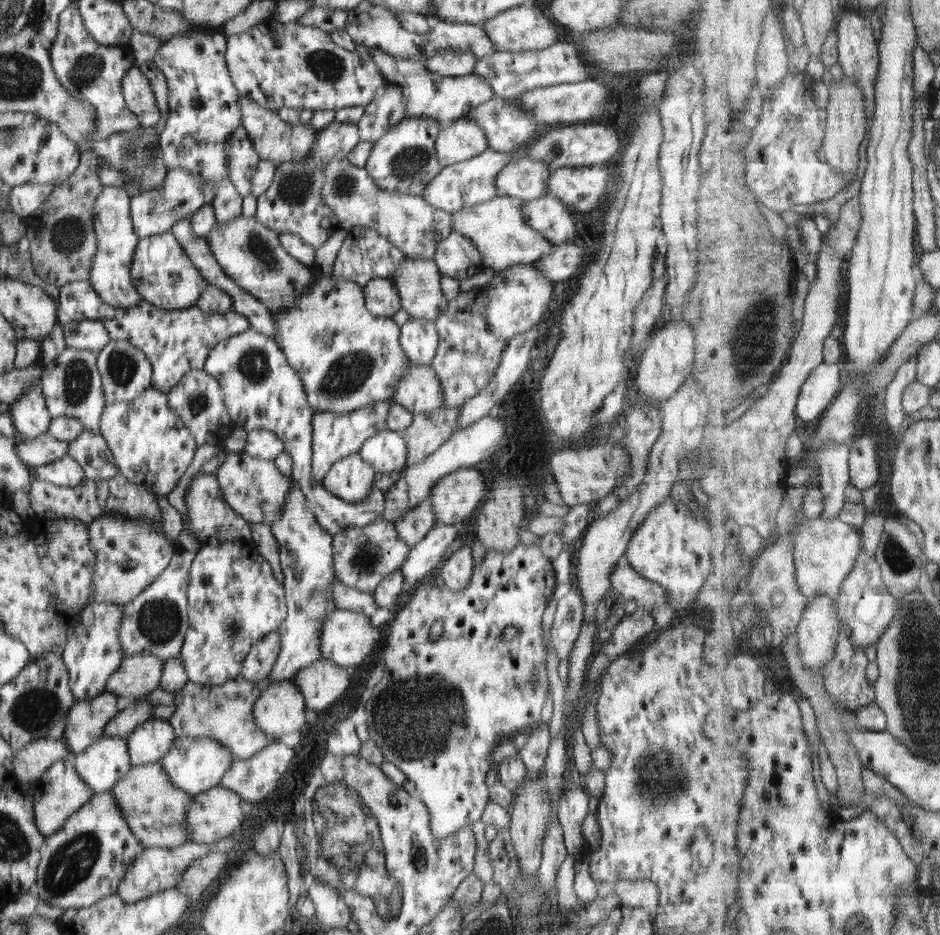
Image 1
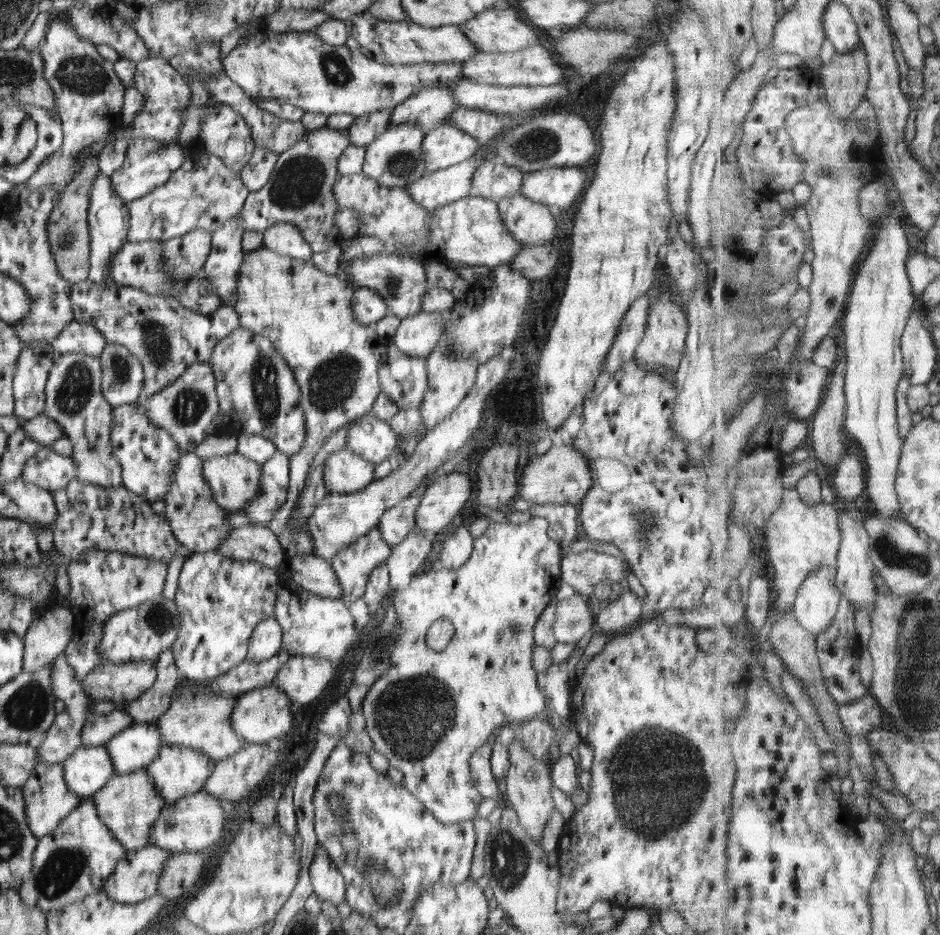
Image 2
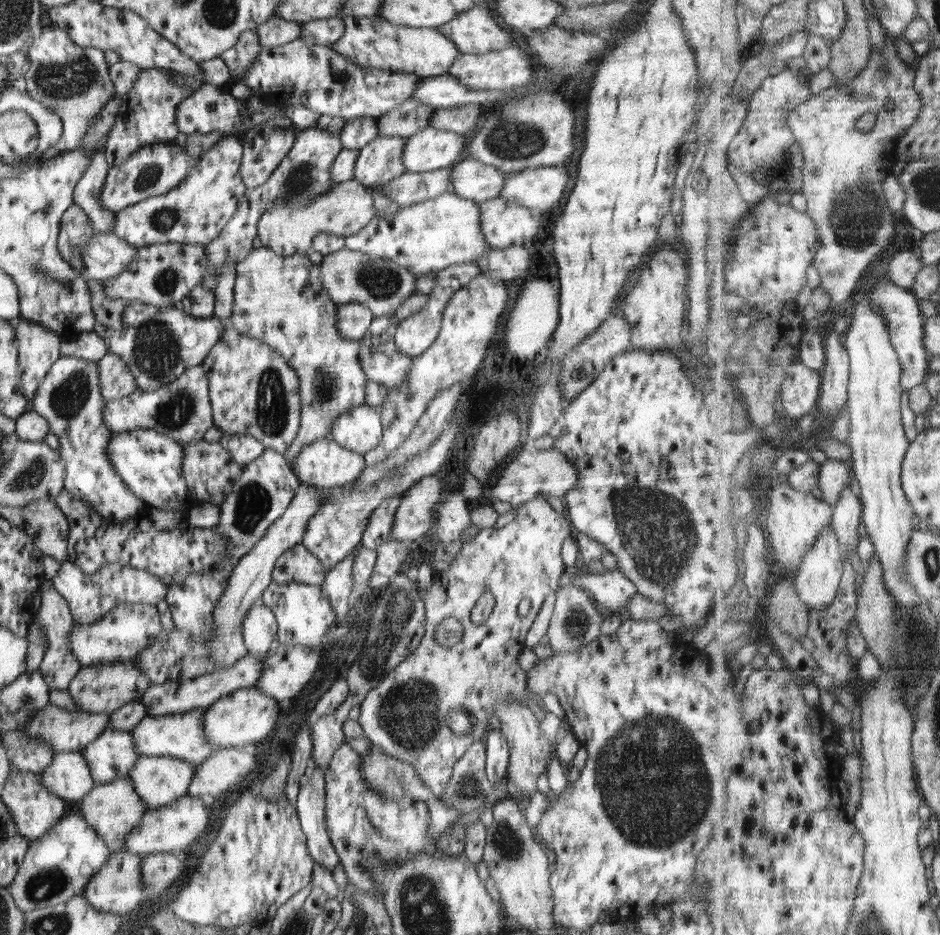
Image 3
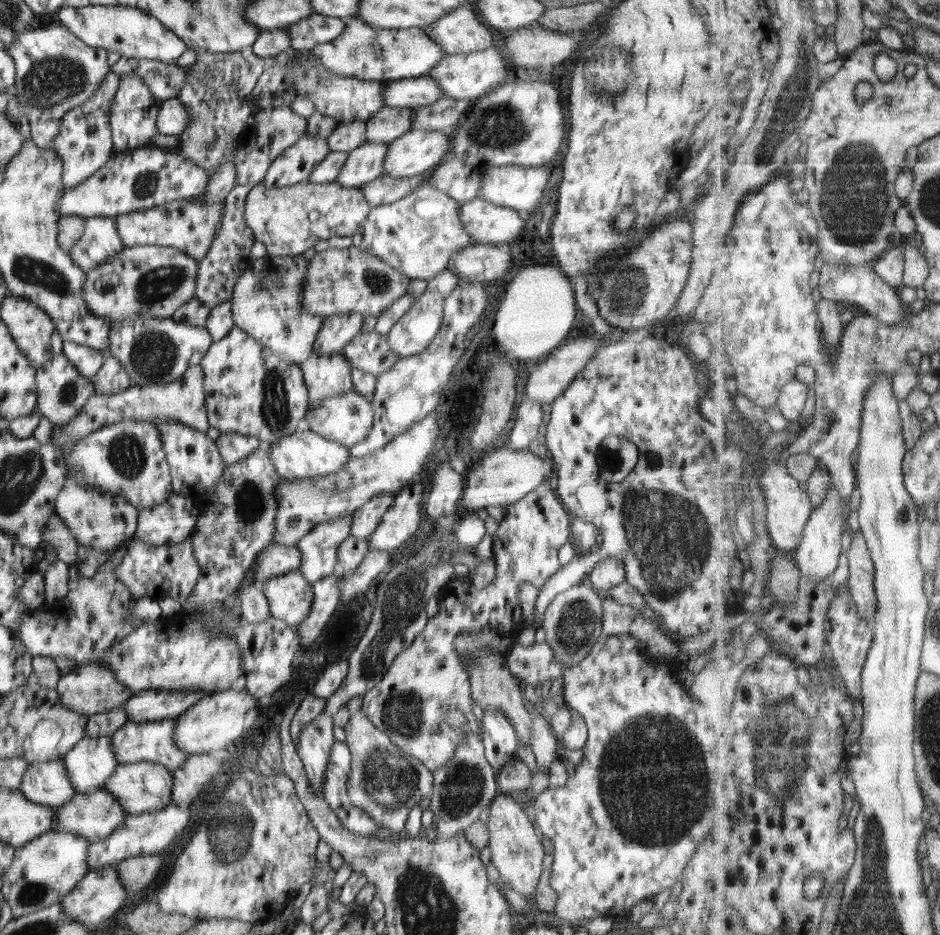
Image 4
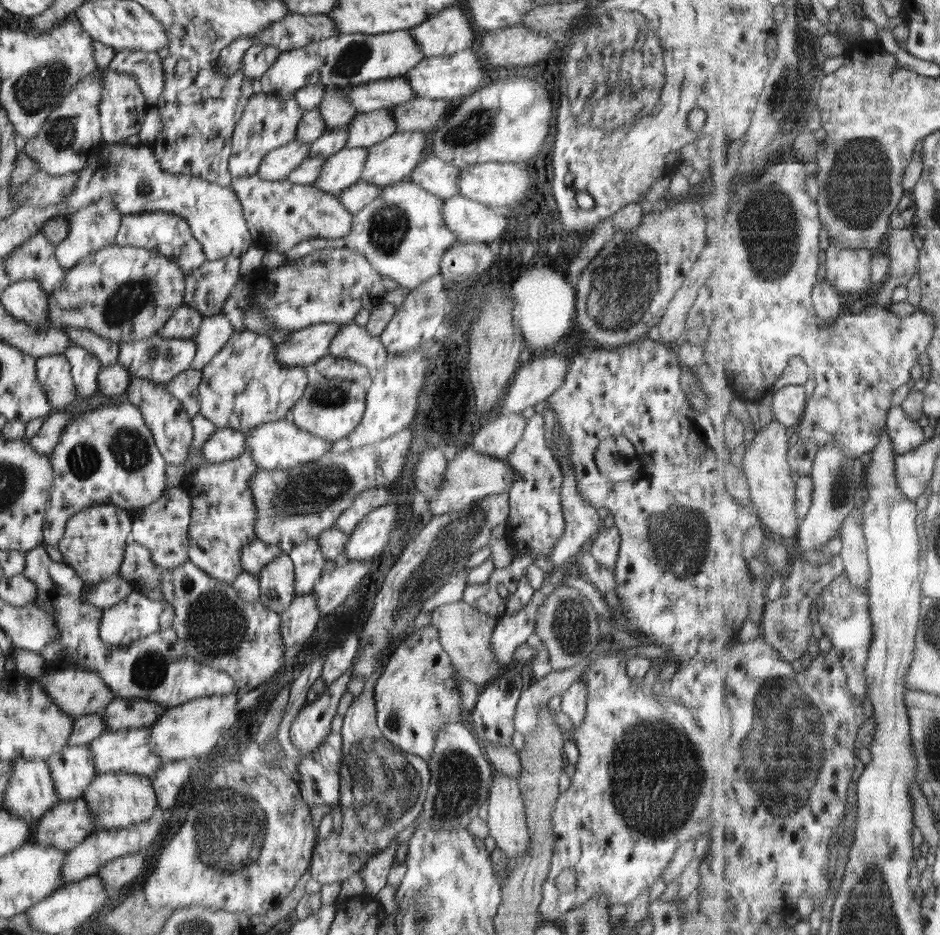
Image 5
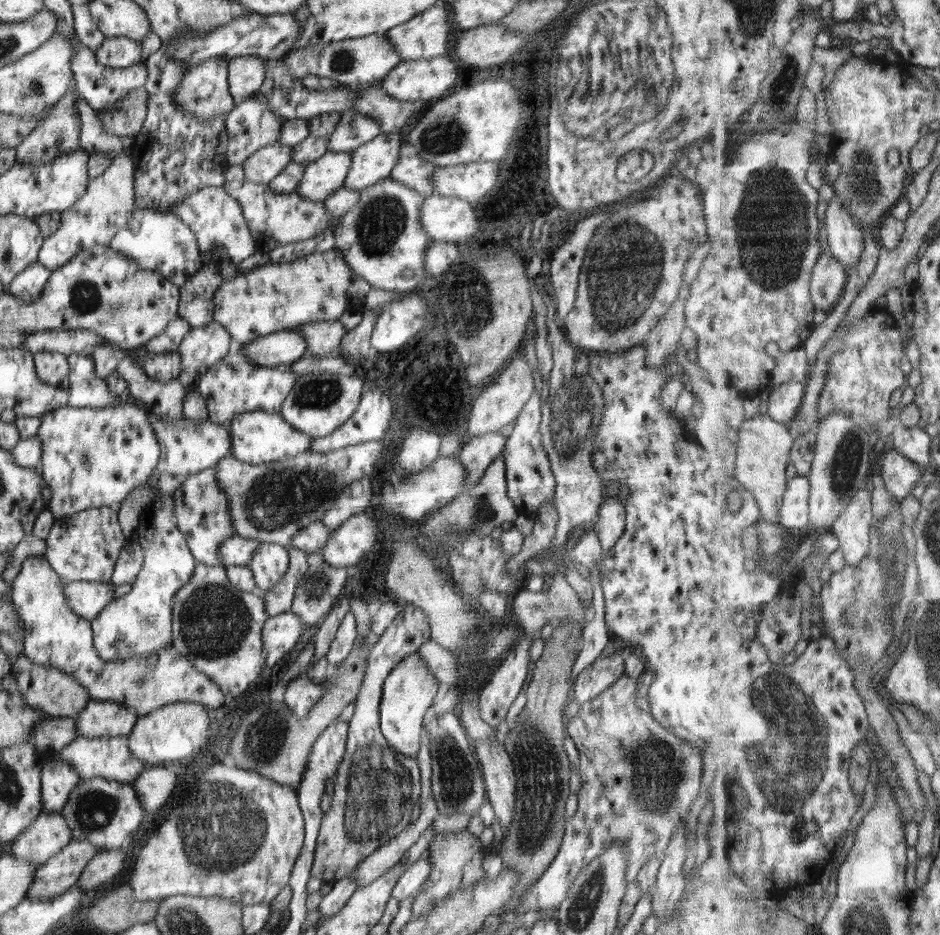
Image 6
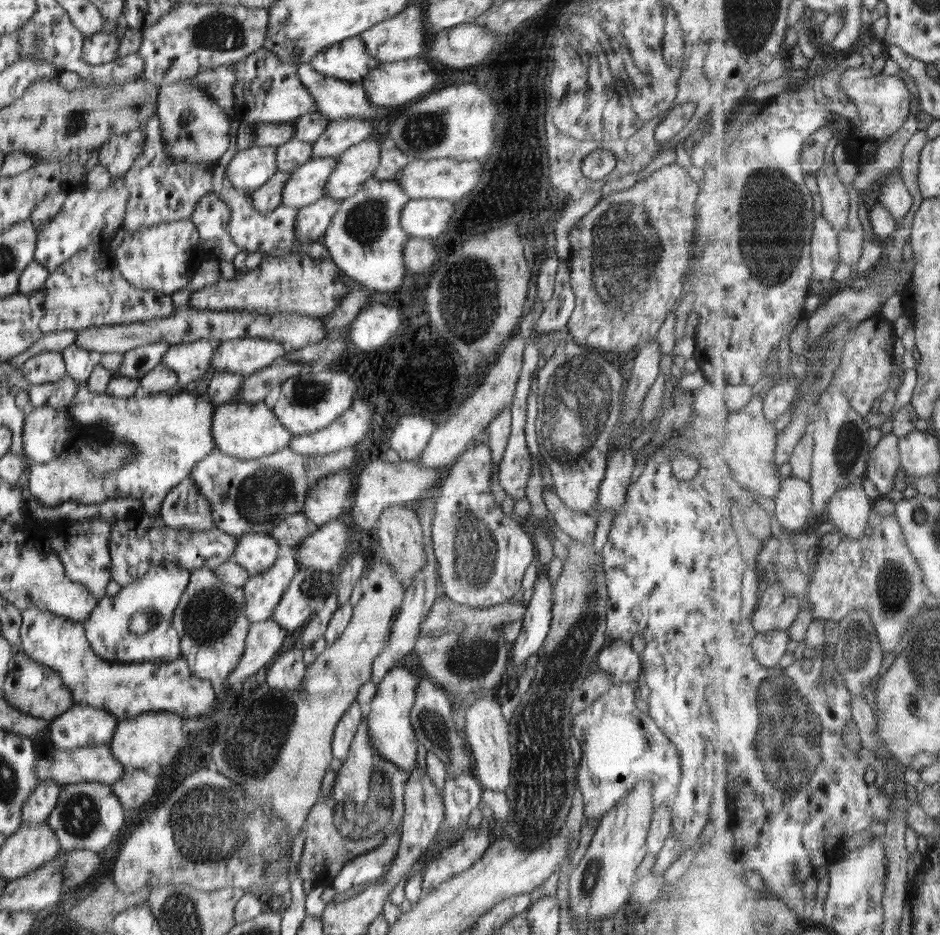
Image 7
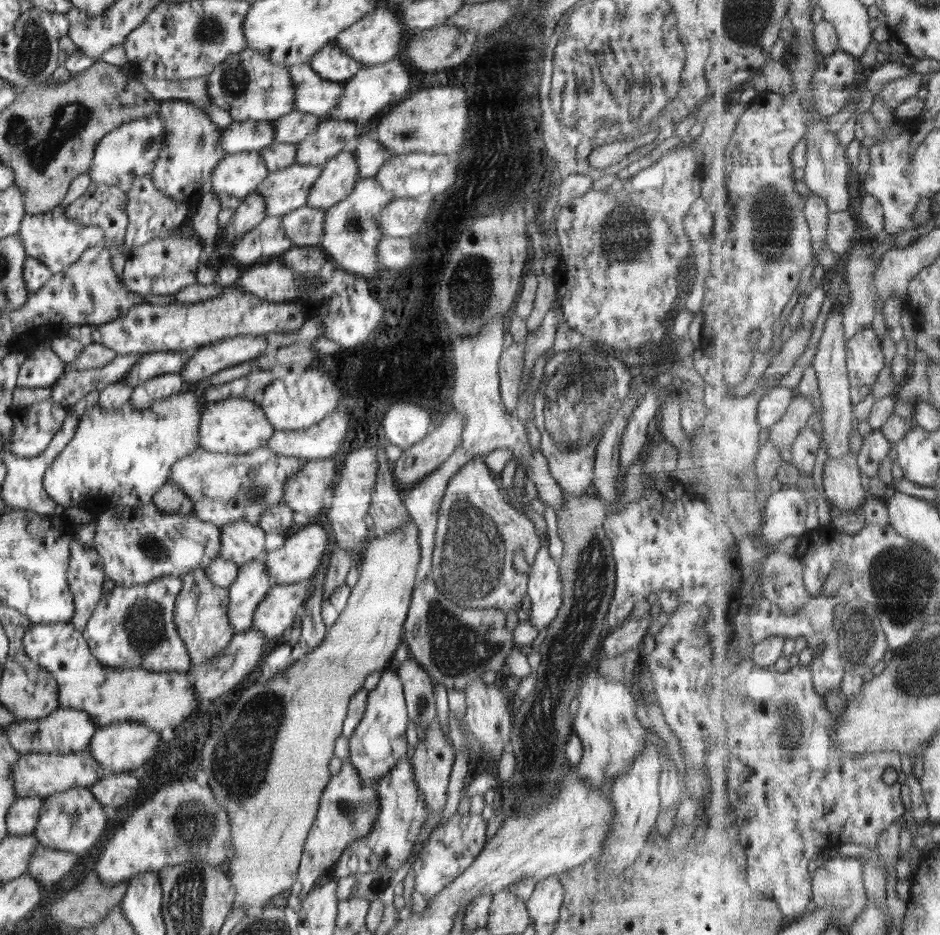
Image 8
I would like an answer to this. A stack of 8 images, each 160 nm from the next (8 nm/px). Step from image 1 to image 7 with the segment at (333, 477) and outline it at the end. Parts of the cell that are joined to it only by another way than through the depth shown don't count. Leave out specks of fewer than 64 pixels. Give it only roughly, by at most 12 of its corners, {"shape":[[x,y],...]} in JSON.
{"shape":[[264,401],[214,408],[215,448],[244,460],[288,448]]}

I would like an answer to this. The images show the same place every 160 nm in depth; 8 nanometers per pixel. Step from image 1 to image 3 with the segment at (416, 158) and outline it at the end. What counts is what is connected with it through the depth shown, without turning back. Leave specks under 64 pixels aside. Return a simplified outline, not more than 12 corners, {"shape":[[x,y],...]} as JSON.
{"shape":[[380,136],[361,148],[355,179],[386,184],[407,170],[407,137]]}

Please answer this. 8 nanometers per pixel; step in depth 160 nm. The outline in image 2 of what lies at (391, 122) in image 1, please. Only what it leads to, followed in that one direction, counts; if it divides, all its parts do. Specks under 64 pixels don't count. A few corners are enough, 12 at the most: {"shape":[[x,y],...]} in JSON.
{"shape":[[393,108],[355,117],[351,144],[366,147],[389,127]]}

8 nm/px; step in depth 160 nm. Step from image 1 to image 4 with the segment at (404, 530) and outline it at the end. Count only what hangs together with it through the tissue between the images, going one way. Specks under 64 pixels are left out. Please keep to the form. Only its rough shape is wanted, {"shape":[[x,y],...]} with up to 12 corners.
{"shape":[[374,495],[353,511],[350,534],[369,538],[395,499]]}

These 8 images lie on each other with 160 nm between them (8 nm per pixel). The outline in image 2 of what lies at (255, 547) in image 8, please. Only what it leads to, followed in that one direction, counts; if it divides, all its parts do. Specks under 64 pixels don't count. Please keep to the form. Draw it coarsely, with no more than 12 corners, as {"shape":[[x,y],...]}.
{"shape":[[280,581],[282,649],[336,663],[360,634],[342,599]]}

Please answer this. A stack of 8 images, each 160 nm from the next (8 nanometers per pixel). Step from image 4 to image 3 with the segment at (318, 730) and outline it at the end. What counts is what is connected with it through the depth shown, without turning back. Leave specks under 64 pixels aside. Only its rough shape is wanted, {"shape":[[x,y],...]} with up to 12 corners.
{"shape":[[314,770],[295,804],[314,863],[339,857],[325,829],[326,772]]}

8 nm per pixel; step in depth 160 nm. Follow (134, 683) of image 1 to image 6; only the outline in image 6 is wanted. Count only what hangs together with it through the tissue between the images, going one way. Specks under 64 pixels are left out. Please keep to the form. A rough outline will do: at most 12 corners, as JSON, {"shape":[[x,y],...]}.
{"shape":[[25,656],[11,672],[28,706],[75,717],[91,700],[76,679]]}

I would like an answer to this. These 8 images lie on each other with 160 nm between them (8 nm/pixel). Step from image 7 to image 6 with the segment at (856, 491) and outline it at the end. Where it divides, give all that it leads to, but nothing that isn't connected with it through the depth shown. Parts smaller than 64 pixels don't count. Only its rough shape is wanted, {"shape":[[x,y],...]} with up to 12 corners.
{"shape":[[862,489],[832,526],[847,564],[872,554],[872,530],[880,521],[873,492]]}

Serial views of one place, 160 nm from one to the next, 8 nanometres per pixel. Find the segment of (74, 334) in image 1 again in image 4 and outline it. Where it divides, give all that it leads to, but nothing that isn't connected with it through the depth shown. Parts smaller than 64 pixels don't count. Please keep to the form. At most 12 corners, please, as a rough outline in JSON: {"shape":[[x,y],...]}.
{"shape":[[63,341],[63,355],[93,380],[106,352]]}

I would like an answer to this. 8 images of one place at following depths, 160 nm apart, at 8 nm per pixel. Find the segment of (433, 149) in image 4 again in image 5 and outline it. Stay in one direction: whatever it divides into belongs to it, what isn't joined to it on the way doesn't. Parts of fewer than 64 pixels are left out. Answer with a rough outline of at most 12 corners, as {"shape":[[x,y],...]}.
{"shape":[[395,132],[368,148],[361,178],[407,180],[428,153],[428,134]]}

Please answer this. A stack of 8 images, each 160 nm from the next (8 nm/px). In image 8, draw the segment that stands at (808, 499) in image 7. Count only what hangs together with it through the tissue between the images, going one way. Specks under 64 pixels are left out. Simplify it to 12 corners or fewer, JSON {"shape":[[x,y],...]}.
{"shape":[[797,485],[772,494],[759,535],[770,549],[808,533],[807,494]]}

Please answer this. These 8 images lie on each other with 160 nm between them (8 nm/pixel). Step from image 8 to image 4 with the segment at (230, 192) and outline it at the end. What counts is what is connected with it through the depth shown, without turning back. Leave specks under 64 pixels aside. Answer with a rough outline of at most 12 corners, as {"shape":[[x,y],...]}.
{"shape":[[302,136],[271,162],[262,183],[308,182],[330,151]]}

